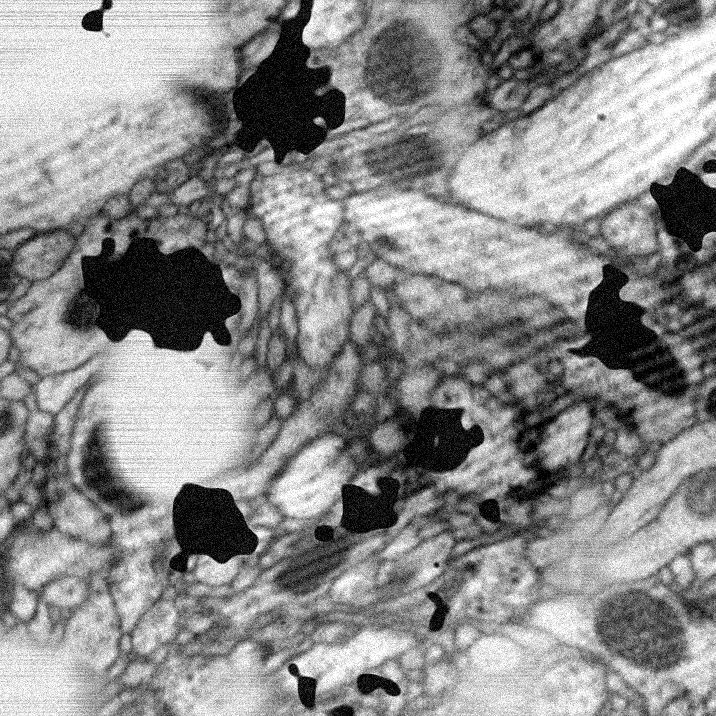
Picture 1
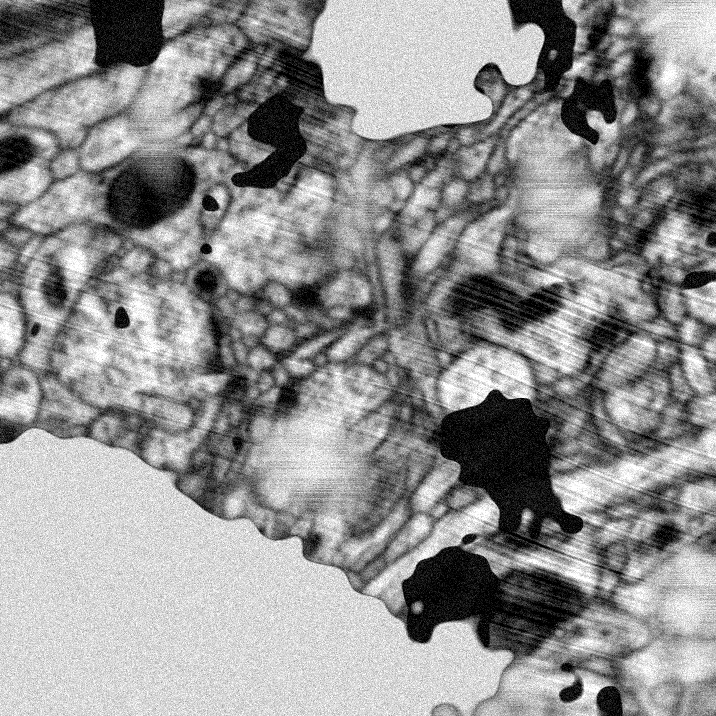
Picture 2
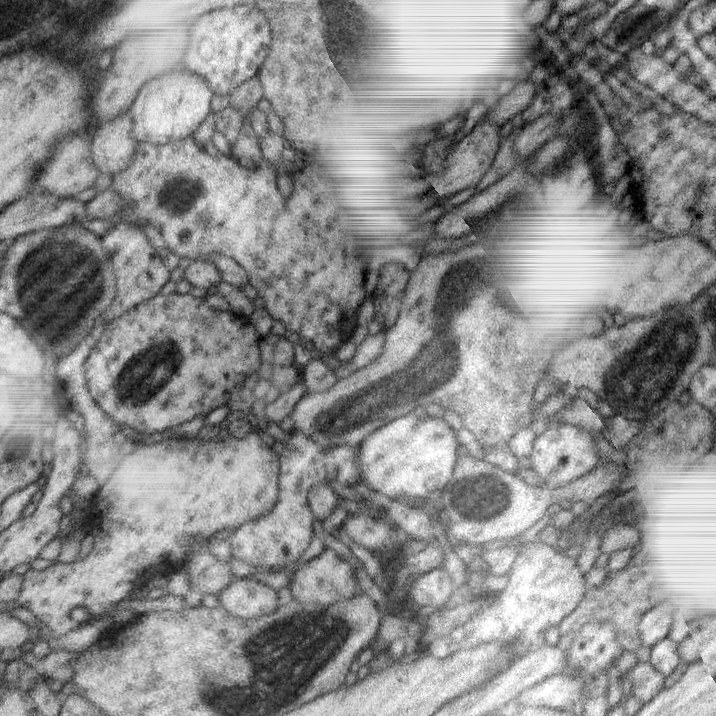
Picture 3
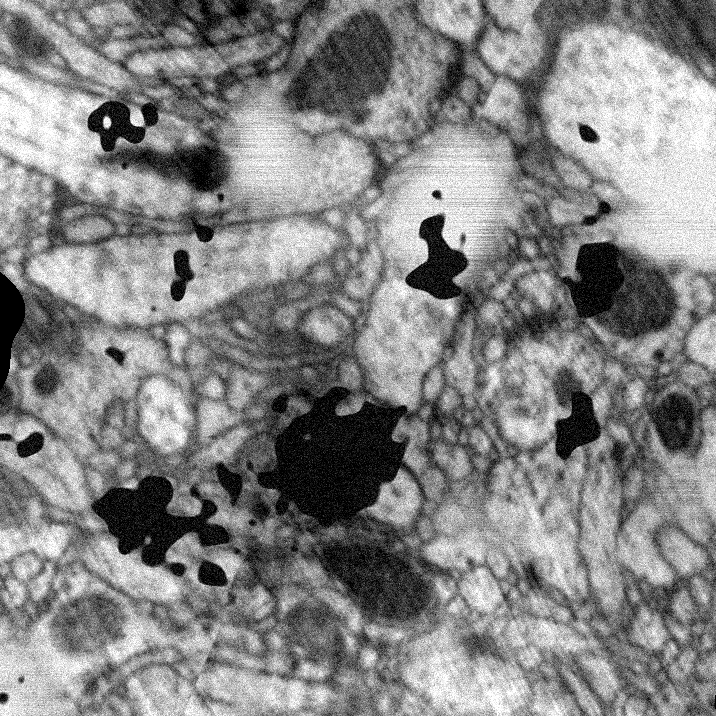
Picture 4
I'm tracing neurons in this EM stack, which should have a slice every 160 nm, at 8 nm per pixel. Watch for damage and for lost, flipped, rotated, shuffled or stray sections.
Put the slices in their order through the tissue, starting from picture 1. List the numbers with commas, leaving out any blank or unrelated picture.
1, 4, 3, 2

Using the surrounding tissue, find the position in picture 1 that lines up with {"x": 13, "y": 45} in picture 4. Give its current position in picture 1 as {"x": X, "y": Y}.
{"x": 687, "y": 4}

